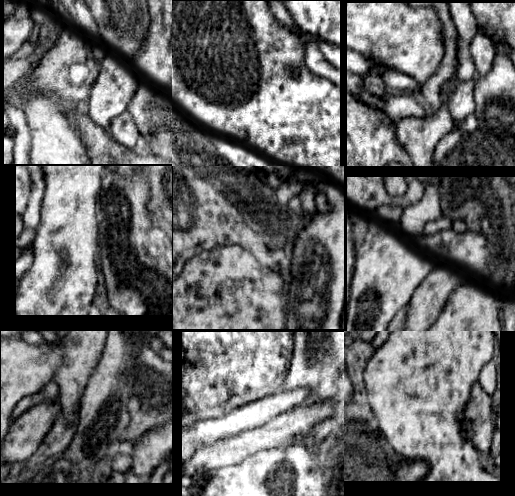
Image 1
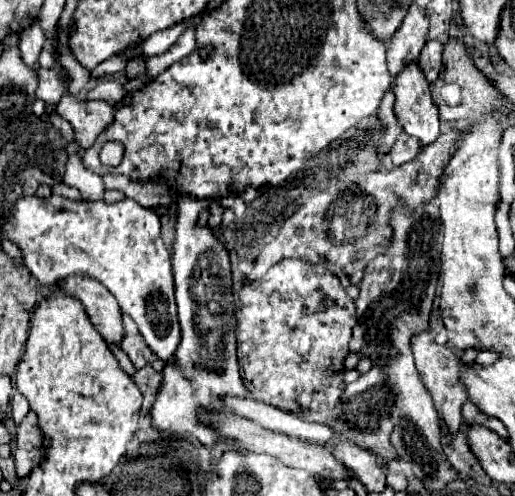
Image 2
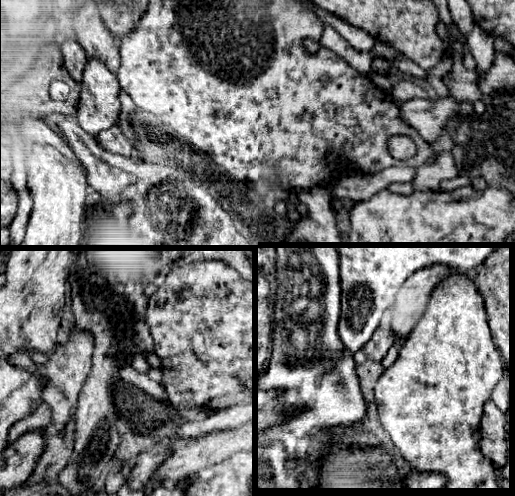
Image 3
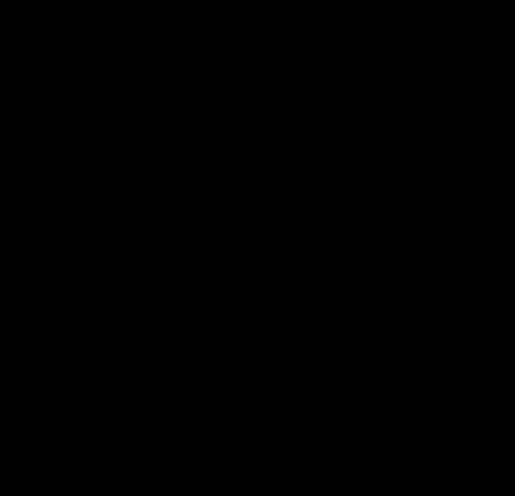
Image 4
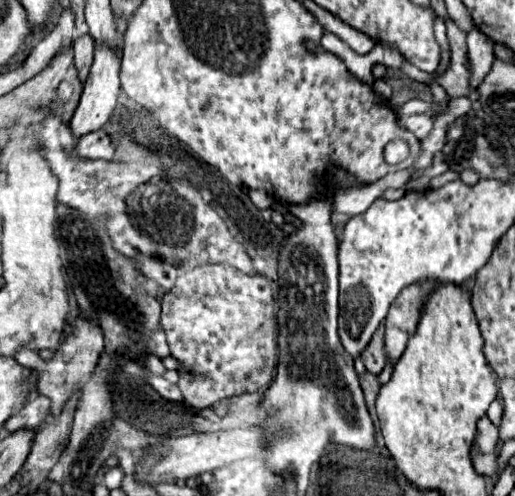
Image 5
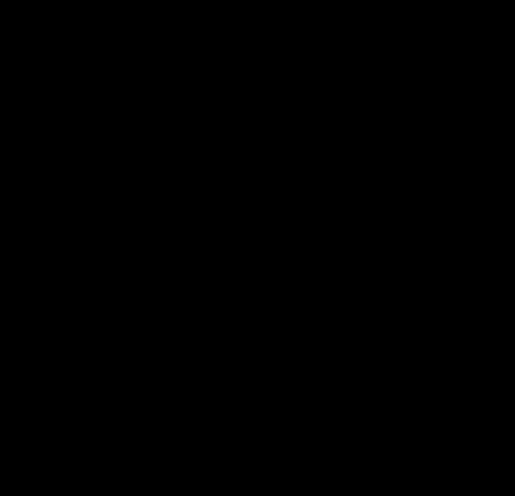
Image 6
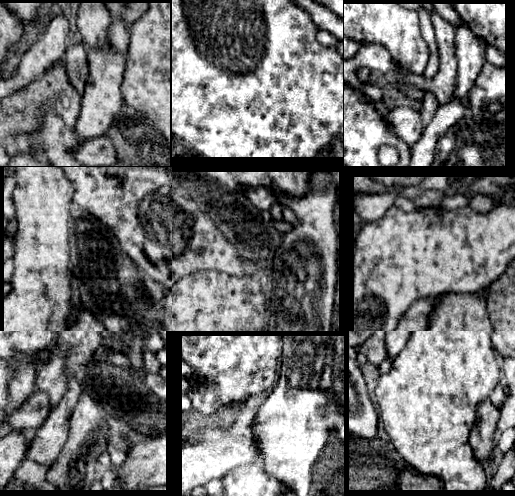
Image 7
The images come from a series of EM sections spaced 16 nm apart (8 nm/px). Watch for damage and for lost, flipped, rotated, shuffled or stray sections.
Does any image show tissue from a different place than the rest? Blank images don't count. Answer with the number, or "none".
none

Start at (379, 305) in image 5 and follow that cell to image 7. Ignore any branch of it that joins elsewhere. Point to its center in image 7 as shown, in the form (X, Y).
(407, 257)

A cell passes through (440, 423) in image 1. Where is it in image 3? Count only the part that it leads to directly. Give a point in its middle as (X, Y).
(431, 398)

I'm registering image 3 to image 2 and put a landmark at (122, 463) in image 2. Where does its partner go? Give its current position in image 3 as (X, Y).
(394, 453)

